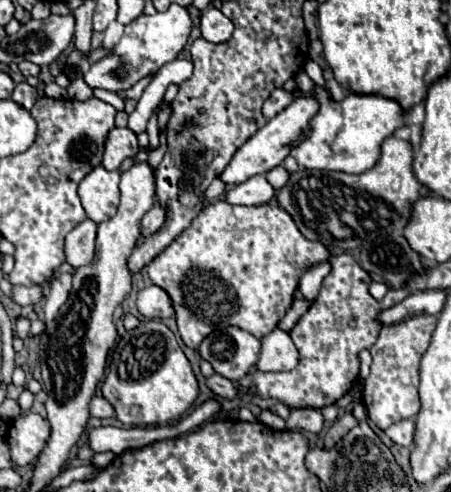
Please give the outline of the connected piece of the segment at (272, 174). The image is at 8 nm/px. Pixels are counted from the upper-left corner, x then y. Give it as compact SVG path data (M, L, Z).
M278 165L278 167L274 167L272 171L268 171L268 175L266 175L266 179L272 183L272 187L276 189L276 191L280 191L286 183L288 183L288 179L290 179L290 173L282 167L282 165Z

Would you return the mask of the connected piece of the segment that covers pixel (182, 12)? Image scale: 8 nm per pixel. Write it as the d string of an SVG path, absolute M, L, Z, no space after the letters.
M172 3L164 13L140 15L138 19L134 19L130 25L124 27L124 35L120 43L104 59L100 59L86 71L84 81L90 87L102 87L114 93L126 91L134 87L140 79L156 75L162 65L174 61L176 55L184 49L190 37L190 29L192 29L192 21L188 11L176 3Z

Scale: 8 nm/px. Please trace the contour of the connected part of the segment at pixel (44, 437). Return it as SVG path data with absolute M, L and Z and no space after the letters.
M22 413L16 417L6 433L6 441L10 445L12 463L20 467L28 467L34 463L38 453L44 449L50 435L50 427L44 417L38 413Z

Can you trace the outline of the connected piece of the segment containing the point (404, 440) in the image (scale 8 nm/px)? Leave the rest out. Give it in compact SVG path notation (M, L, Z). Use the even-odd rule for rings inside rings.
M404 419L404 421L400 421L400 423L394 423L392 427L388 427L386 435L388 435L394 443L410 447L410 445L412 445L412 439L414 439L414 421L412 421L412 419Z

